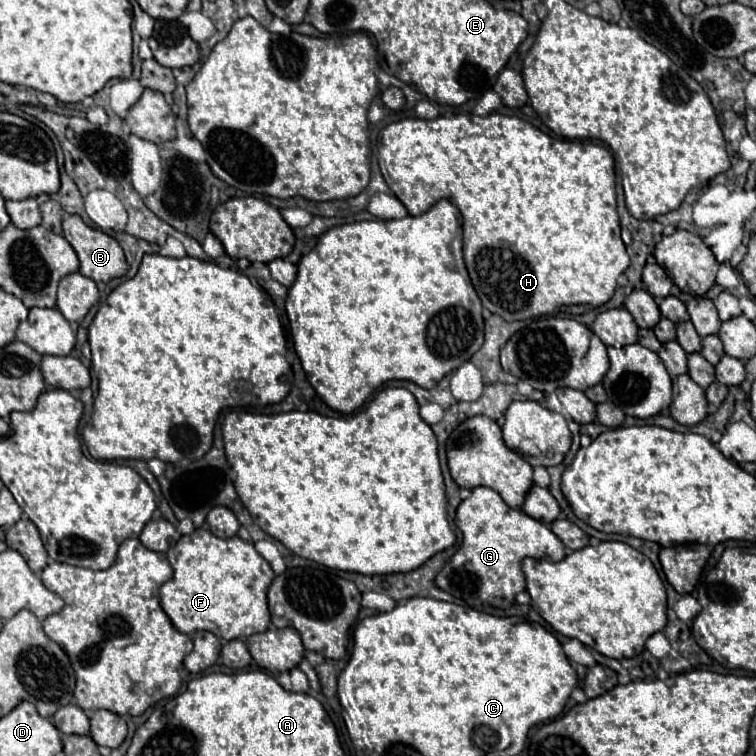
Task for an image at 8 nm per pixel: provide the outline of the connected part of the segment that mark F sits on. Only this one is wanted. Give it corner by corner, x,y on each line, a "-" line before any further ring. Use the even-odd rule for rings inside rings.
196,529
190,535
180,537
178,545
166,553
174,575
160,587
160,603
174,627
186,635
194,631
210,631
222,639
246,639
254,633
270,627
270,611
266,591
276,577
270,563
254,549
252,541
242,541
238,535
222,539
206,529

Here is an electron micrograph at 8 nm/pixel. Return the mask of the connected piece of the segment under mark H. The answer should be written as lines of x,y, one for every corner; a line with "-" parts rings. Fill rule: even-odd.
490,113
486,117
454,115
454,117
436,117
430,121
424,121
418,117
408,117
408,119
390,123
380,131
377,150
379,167
384,180
392,193
406,205
410,215
422,215
440,199
448,199
460,209
460,213
464,217
464,261
466,261
466,269
470,273
472,285
474,285
478,297
482,299
482,305
490,313
500,315
506,321
520,321
520,319
550,315
550,313
558,311
558,307
562,307
562,305
600,307
606,301
610,301
610,297
614,295
616,285
618,285
616,279
630,265
630,257
628,257
626,247
620,237
620,221
618,221
618,213
616,213
614,157
602,145
596,145
590,141
556,139
556,137
542,133
538,127
534,127
528,121
522,121
518,117

